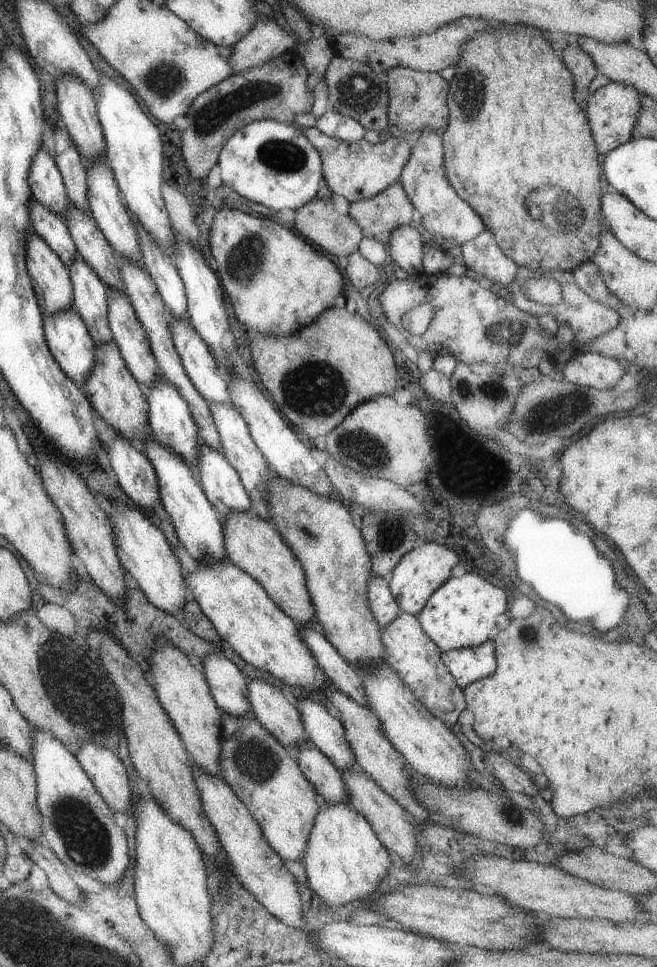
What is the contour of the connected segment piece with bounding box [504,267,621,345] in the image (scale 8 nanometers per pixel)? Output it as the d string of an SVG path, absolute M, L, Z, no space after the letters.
M518 267L514 281L511 281L504 287L506 292L508 292L510 295L512 300L511 303L513 304L514 308L527 312L528 314L533 314L536 317L540 317L543 314L550 314L553 316L553 318L555 318L557 325L567 322L567 324L569 324L569 328L573 330L573 339L577 340L577 344L579 345L585 344L585 342L599 337L600 334L605 334L605 332L608 332L617 326L621 318L621 316L619 316L619 312L617 312L613 306L601 304L601 302L593 300L593 298L589 298L585 292L582 292L577 287L577 284L575 284L572 271L555 271L552 273L553 278L561 286L562 296L557 305L543 305L535 303L531 300L527 300L527 298L523 296L521 286L523 286L529 279L538 279L540 276L541 274L539 274L537 271Z

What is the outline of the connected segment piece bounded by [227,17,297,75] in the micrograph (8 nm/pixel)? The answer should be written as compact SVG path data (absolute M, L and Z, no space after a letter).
M261 17L253 28L231 46L227 64L233 75L259 68L283 51L296 50L294 40L271 17Z

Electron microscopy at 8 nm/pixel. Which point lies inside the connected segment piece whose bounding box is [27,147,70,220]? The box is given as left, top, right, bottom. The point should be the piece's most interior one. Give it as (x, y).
(46, 186)

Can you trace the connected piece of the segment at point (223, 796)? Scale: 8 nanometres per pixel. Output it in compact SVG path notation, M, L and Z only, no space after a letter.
M193 767L194 781L200 796L202 813L214 828L218 843L224 852L227 868L235 875L243 888L263 905L267 912L284 925L303 929L306 924L302 916L301 901L296 880L287 871L282 858L266 843L258 822L247 807L237 798L229 785L205 773L200 767Z

